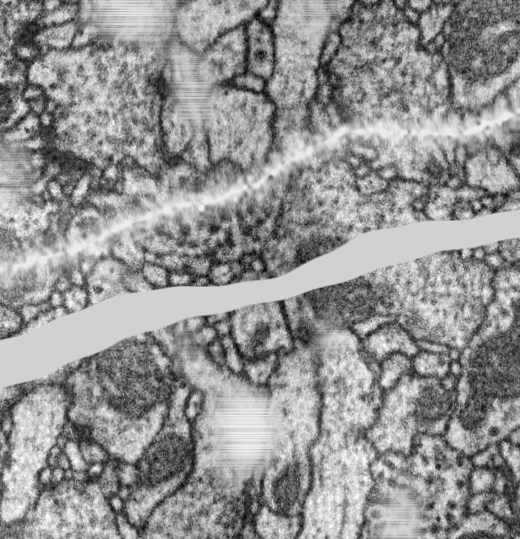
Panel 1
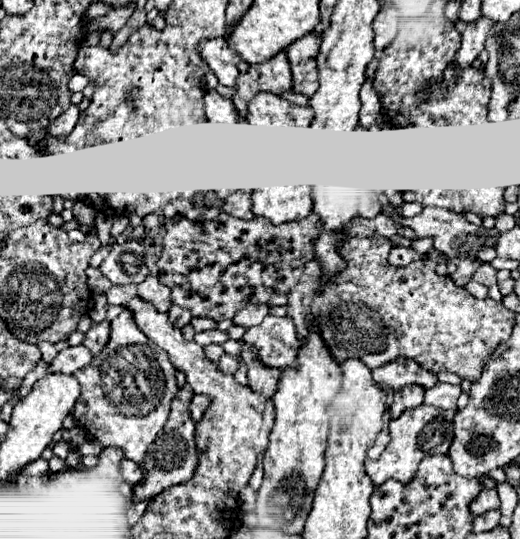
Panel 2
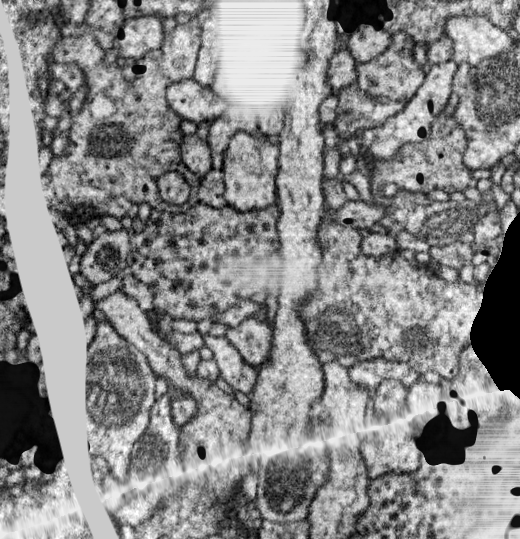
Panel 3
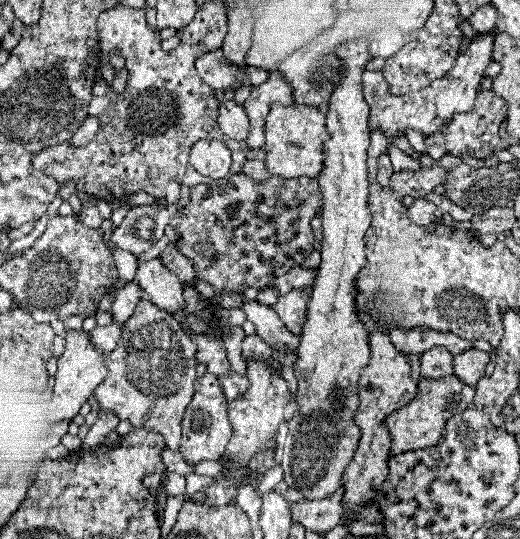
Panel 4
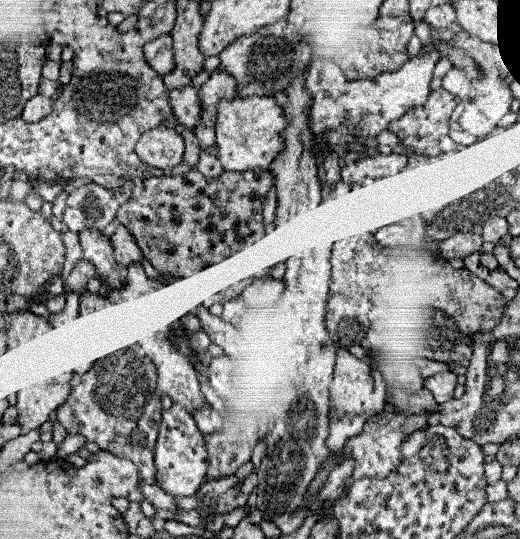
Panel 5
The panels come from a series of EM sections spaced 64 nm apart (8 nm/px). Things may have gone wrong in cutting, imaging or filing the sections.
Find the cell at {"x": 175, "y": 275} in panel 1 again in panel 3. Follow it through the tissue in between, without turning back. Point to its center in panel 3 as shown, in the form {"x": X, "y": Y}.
{"x": 179, "y": 326}

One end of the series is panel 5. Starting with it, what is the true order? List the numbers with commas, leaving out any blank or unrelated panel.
5, 4, 3, 2, 1

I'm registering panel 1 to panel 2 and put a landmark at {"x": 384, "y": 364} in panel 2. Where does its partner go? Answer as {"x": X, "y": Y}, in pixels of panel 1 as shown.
{"x": 374, "y": 332}

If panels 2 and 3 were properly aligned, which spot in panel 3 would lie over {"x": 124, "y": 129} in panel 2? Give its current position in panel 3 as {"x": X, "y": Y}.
{"x": 97, "y": 177}

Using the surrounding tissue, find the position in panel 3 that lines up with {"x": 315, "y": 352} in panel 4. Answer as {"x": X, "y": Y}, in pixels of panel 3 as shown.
{"x": 272, "y": 382}

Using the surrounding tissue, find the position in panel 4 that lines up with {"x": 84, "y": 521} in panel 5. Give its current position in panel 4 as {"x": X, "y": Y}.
{"x": 120, "y": 503}

